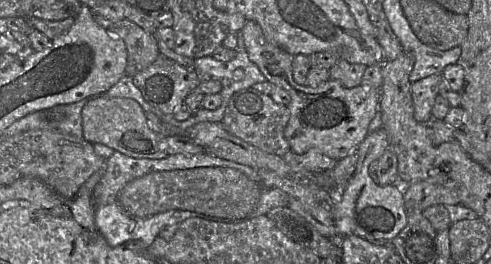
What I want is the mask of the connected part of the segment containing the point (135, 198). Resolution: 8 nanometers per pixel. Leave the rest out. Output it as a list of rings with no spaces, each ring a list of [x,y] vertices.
[[[92,144],[96,155],[105,159],[102,177],[93,191],[95,226],[110,247],[135,241],[148,248],[165,226],[188,218],[236,223],[288,205],[288,195],[280,189],[267,188],[256,170],[205,152],[142,159],[115,152],[103,144]]]

